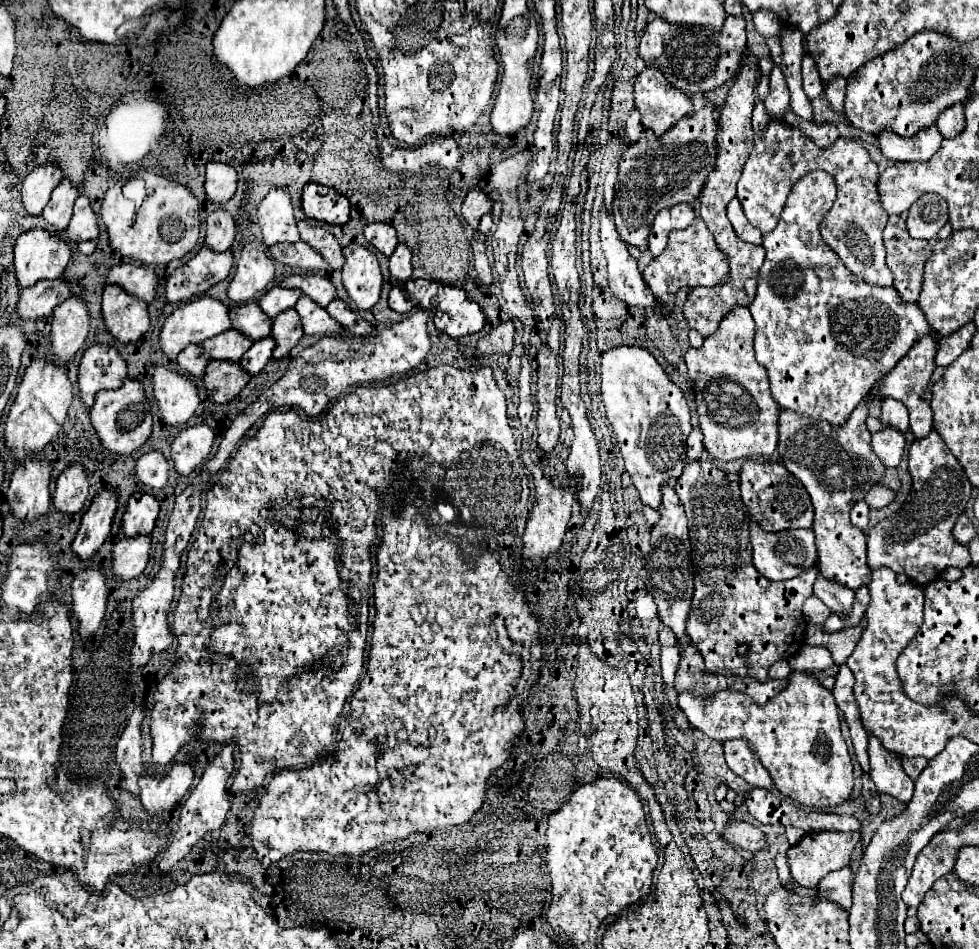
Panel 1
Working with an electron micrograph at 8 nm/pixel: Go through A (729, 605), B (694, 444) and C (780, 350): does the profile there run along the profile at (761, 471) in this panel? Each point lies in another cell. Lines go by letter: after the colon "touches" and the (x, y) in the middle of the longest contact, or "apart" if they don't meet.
A: touches (743, 502)
B: apart
C: apart

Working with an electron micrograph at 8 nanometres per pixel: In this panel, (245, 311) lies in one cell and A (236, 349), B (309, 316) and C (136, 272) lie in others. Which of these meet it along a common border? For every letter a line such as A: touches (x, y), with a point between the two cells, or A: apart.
A: touches (242, 334)
B: apart
C: apart

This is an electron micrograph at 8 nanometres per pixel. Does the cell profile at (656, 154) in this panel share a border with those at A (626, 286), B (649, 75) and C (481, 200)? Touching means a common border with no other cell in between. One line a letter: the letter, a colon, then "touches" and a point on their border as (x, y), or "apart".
A: touches (619, 235)
B: touches (670, 127)
C: apart

